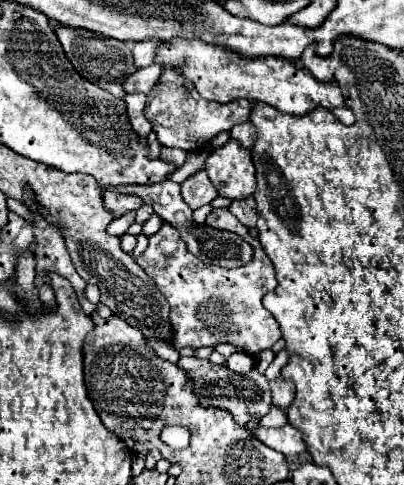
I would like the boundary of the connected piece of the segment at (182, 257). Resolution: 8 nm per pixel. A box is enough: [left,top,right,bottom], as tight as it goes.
[136,208,282,356]

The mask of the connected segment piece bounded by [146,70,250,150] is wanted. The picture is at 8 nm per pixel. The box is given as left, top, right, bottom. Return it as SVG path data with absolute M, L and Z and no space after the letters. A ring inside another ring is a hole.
M164 70L158 86L154 88L154 92L150 92L148 106L146 106L146 118L152 122L158 142L162 146L172 146L182 150L196 150L208 144L220 132L228 132L236 124L248 122L248 114L250 114L248 100L238 98L228 104L206 100L198 96L198 90L194 88L194 84L190 84L190 80L186 80L176 70Z

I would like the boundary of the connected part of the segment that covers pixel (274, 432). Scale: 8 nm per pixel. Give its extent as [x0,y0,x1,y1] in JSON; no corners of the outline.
[252,424,306,458]

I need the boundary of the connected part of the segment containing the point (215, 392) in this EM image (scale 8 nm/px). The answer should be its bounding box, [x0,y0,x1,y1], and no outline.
[178,358,272,426]

